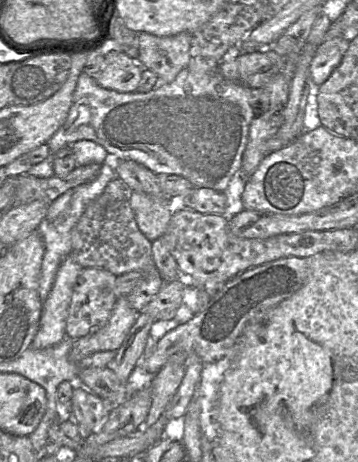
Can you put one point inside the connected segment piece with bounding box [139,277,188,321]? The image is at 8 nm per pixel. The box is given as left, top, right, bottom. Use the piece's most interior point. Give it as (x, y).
(164, 306)

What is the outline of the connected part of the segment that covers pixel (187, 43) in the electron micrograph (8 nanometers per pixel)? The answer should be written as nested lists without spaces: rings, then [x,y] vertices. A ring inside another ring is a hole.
[[[182,32],[173,36],[138,33],[139,64],[157,74],[161,83],[172,82],[193,54],[193,36]]]

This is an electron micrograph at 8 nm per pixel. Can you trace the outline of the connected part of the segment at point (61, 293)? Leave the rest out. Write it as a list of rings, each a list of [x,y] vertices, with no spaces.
[[[69,254],[61,263],[48,297],[43,302],[38,331],[30,347],[44,349],[66,337],[66,319],[73,289],[83,267]]]

